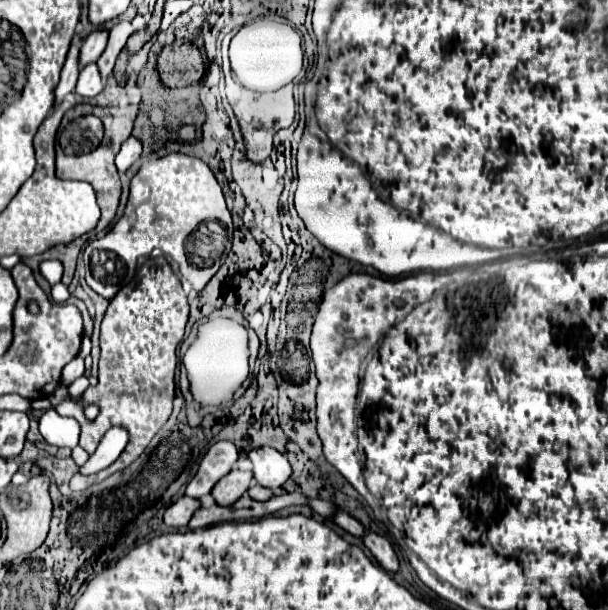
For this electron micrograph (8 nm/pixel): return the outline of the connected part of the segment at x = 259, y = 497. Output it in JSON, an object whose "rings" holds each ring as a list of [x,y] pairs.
{"rings":[[[252,483],[252,487],[248,489],[248,493],[250,493],[250,497],[256,499],[256,501],[266,501],[266,499],[272,497],[272,491],[266,489],[266,487],[262,487],[262,485],[258,485],[258,483]]]}

